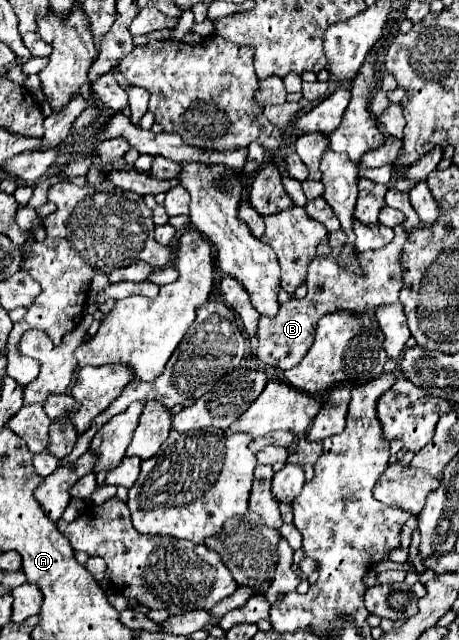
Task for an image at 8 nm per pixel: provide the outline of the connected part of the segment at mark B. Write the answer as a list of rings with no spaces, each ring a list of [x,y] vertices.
[[[402,224],[394,226],[394,240],[388,246],[384,246],[380,250],[356,252],[356,262],[360,266],[360,272],[356,274],[356,272],[342,268],[336,262],[340,256],[340,250],[344,248],[346,234],[342,230],[330,232],[328,242],[330,242],[332,252],[326,258],[316,256],[308,266],[308,278],[306,278],[308,294],[306,294],[306,298],[302,298],[302,300],[292,298],[290,302],[282,304],[274,318],[260,318],[260,324],[258,324],[258,342],[260,342],[258,358],[264,364],[274,366],[278,370],[294,368],[308,354],[308,350],[314,342],[316,322],[324,314],[348,310],[352,314],[368,314],[370,318],[374,318],[378,306],[396,302],[398,292],[404,286],[404,280],[402,280],[404,270],[402,270],[400,254],[402,254],[402,246],[406,240],[408,240],[406,228]]]

